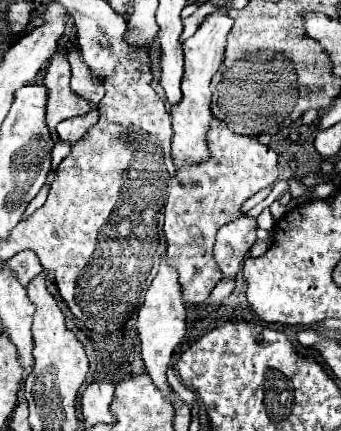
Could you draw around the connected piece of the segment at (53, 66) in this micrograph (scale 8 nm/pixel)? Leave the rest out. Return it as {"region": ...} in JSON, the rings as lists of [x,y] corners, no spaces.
{"region":[[[56,53],[50,59],[50,67],[44,77],[44,85],[48,89],[48,103],[46,103],[46,125],[50,127],[50,135],[54,141],[58,141],[56,125],[64,119],[70,119],[74,115],[84,115],[90,111],[90,103],[70,89],[70,63],[66,55]]]}

